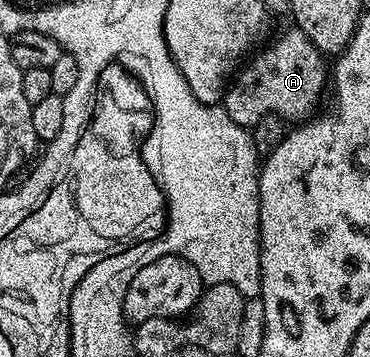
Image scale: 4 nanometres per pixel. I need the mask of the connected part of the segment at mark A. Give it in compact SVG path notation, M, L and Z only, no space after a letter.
M297 28L290 29L272 46L265 47L259 55L256 53L228 85L221 105L237 125L253 127L270 114L295 124L310 119L320 109L318 106L323 98L323 89L329 86L328 59L322 50L315 47L313 40L305 36L305 32Z

